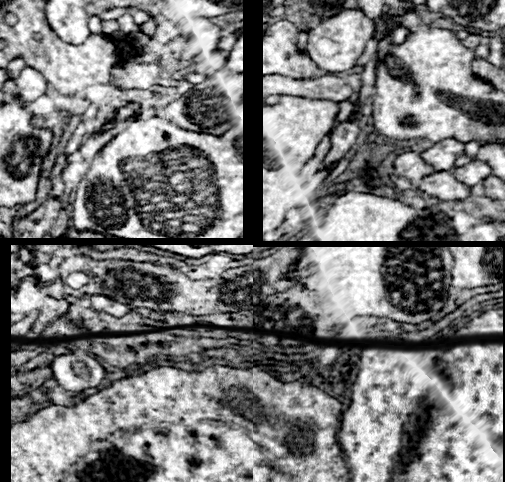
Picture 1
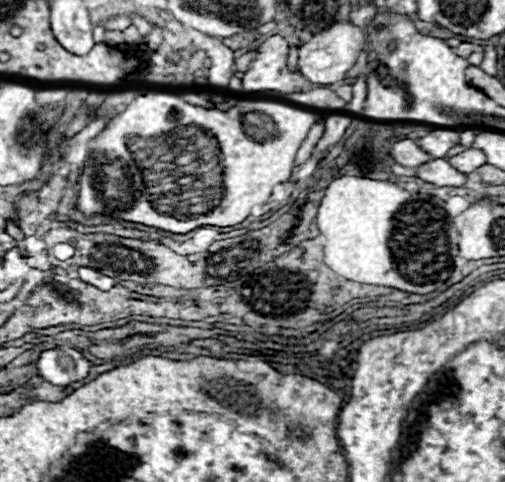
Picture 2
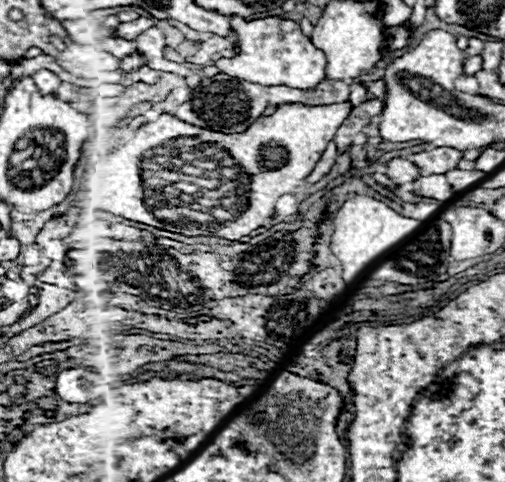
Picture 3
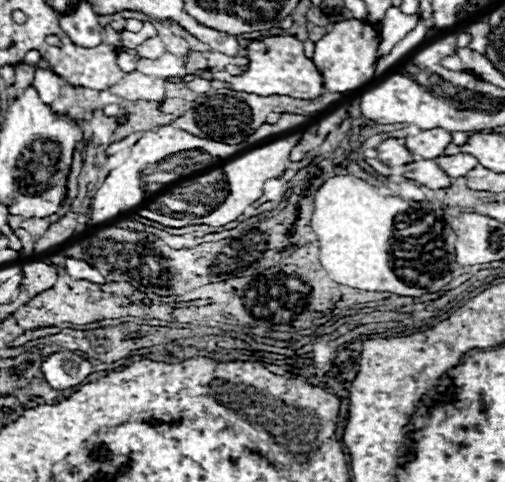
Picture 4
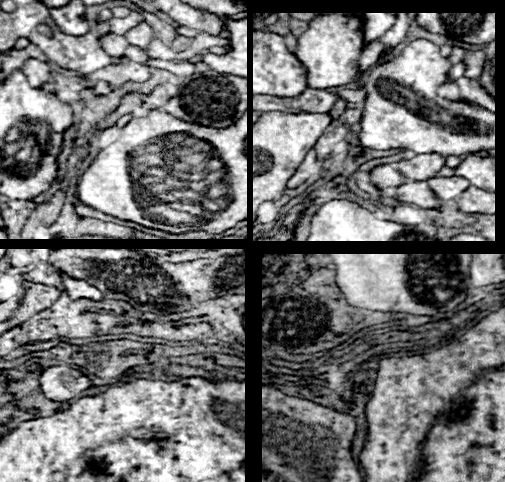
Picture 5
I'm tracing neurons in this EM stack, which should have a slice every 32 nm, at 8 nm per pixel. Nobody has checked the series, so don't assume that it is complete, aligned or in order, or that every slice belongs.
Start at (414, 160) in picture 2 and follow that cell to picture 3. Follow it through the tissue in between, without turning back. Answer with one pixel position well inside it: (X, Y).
(401, 170)

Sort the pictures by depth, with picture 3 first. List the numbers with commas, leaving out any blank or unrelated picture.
3, 5, 4, 1, 2

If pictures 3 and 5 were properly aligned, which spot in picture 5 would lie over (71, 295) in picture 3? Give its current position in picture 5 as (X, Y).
(57, 294)

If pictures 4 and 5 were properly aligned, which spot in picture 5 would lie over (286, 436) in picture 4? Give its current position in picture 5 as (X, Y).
(299, 456)

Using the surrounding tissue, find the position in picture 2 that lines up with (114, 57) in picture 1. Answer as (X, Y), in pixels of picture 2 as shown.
(118, 70)

